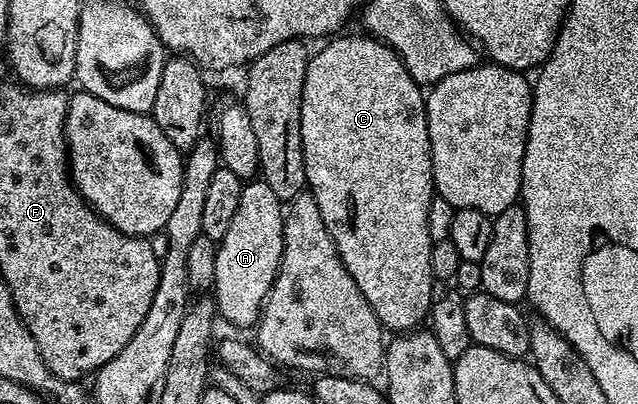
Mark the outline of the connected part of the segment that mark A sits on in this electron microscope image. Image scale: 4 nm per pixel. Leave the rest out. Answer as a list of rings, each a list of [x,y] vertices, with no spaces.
[[[249,181],[245,183],[243,193],[239,197],[239,206],[227,233],[216,244],[215,273],[211,288],[212,298],[215,300],[215,311],[229,323],[237,327],[252,328],[261,317],[261,309],[265,306],[265,299],[273,288],[277,270],[283,257],[283,225],[285,224],[285,211],[283,201],[275,197],[275,193],[263,181]]]

